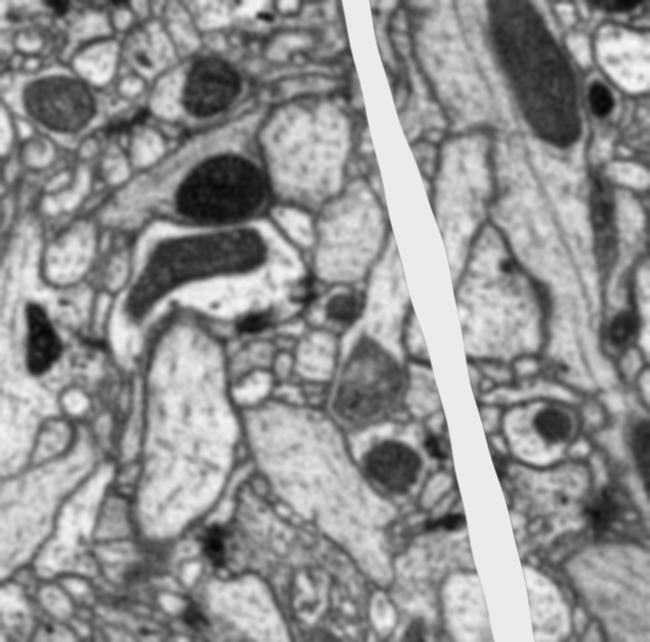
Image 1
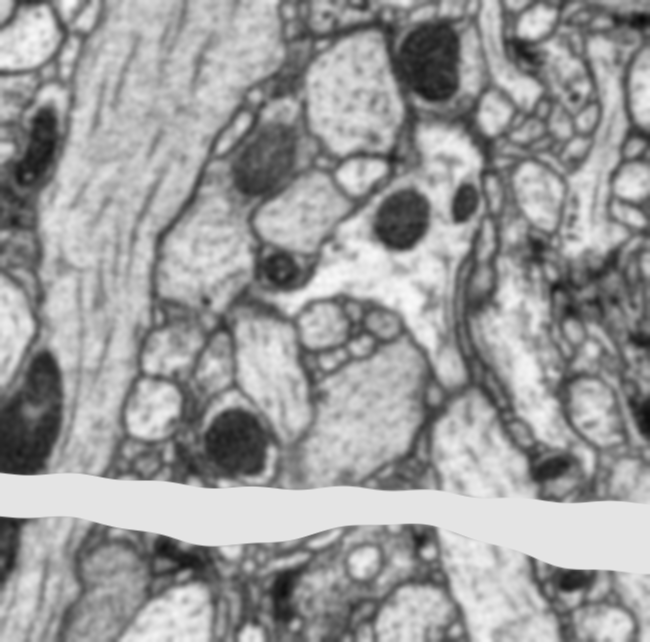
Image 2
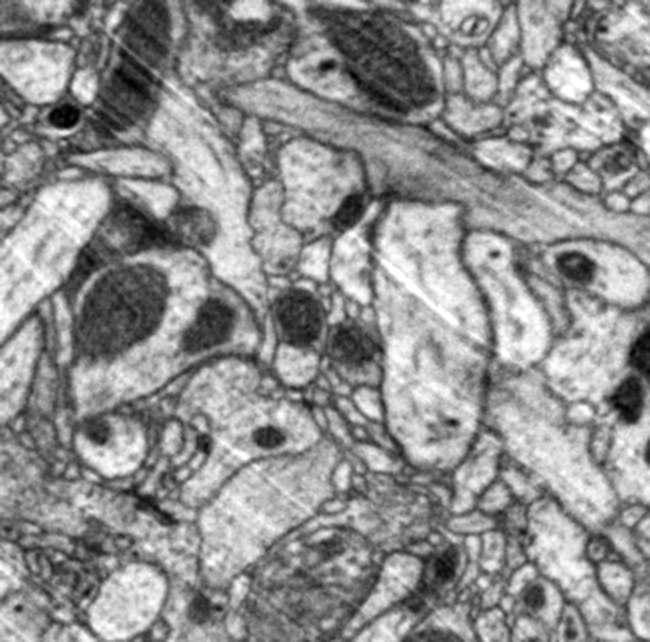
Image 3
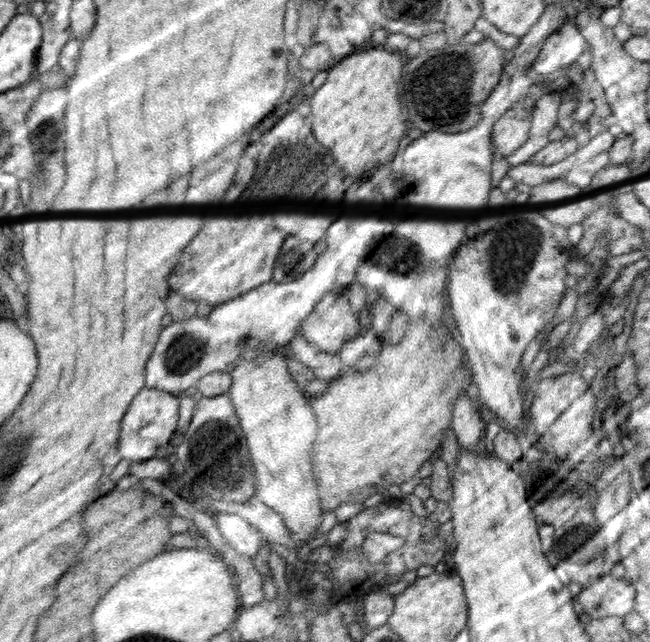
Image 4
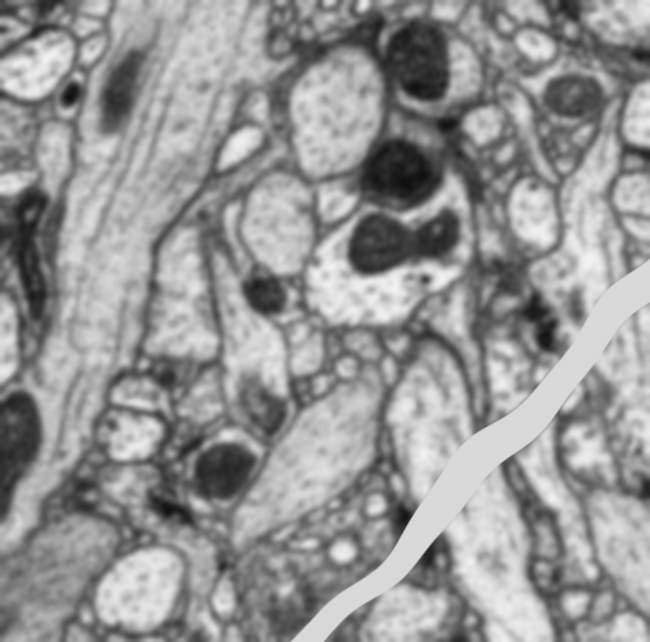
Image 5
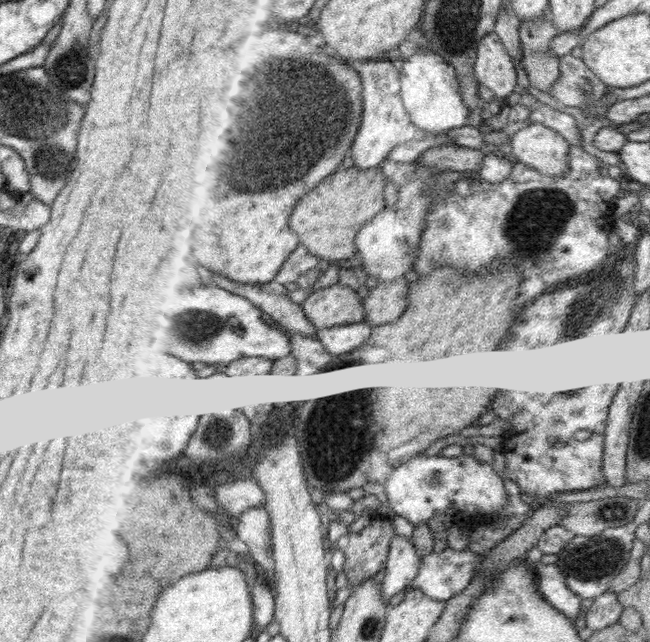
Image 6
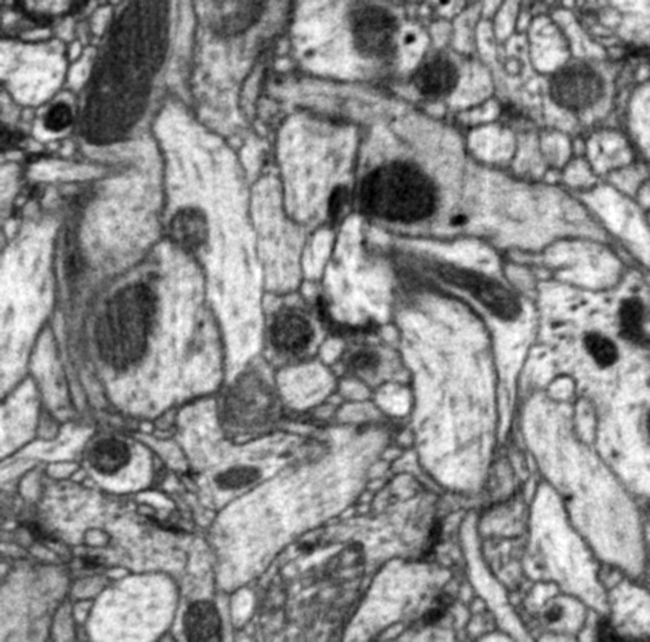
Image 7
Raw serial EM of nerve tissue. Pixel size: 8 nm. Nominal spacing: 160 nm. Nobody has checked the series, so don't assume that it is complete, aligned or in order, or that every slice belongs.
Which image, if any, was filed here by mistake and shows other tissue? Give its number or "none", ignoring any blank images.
none

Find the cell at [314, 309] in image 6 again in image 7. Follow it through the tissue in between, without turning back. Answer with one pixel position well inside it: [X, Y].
[303, 383]

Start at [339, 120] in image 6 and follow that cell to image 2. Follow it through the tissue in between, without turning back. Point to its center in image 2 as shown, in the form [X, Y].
[211, 254]

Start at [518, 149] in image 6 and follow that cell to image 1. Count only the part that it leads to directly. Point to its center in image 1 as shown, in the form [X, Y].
[66, 259]

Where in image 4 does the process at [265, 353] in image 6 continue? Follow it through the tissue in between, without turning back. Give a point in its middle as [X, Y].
[397, 228]

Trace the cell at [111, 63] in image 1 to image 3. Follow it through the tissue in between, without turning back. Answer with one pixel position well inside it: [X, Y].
[566, 74]

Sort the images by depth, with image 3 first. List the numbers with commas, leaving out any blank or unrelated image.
3, 7, 1, 5, 2, 4, 6

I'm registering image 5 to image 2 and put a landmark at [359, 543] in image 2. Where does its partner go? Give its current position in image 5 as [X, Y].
[340, 526]

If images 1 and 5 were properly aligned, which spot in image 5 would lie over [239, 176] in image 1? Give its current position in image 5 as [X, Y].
[385, 162]

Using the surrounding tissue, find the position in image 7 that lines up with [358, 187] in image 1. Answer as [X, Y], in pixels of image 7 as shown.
[273, 185]

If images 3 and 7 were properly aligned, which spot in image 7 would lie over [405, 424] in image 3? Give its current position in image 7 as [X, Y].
[436, 415]

